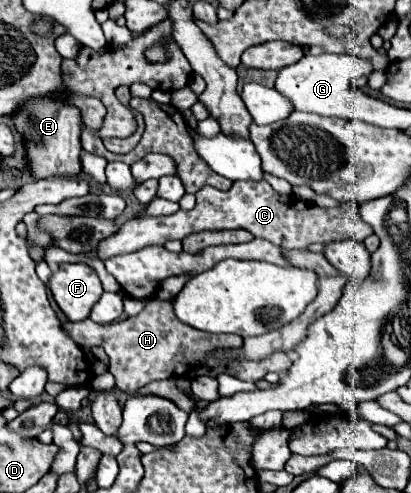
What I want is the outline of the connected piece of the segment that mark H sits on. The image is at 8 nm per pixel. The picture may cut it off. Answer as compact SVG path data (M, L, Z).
M152 299L138 315L126 317L122 321L114 321L108 325L98 325L90 319L84 319L80 323L62 323L62 329L84 349L90 351L92 345L102 345L110 357L108 371L116 379L116 387L124 393L132 391L136 393L140 387L156 381L166 379L174 375L188 373L190 367L206 367L206 375L216 377L218 373L230 373L242 381L256 381L262 379L268 371L284 371L292 365L288 353L276 353L262 361L234 361L234 359L216 359L212 355L214 349L220 347L240 347L242 337L238 335L208 335L204 331L196 331L194 327L188 327L186 323L180 323L176 315L172 313L170 301Z

